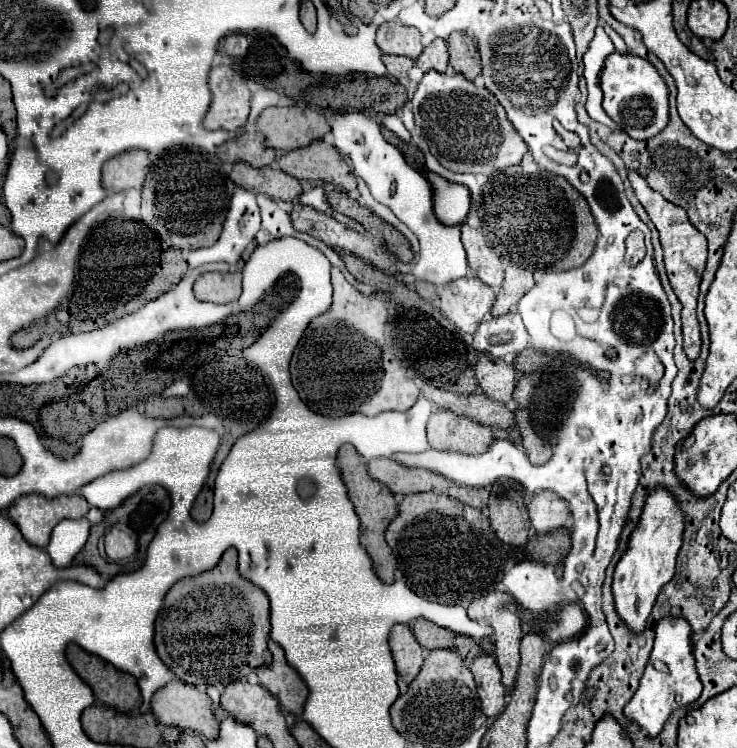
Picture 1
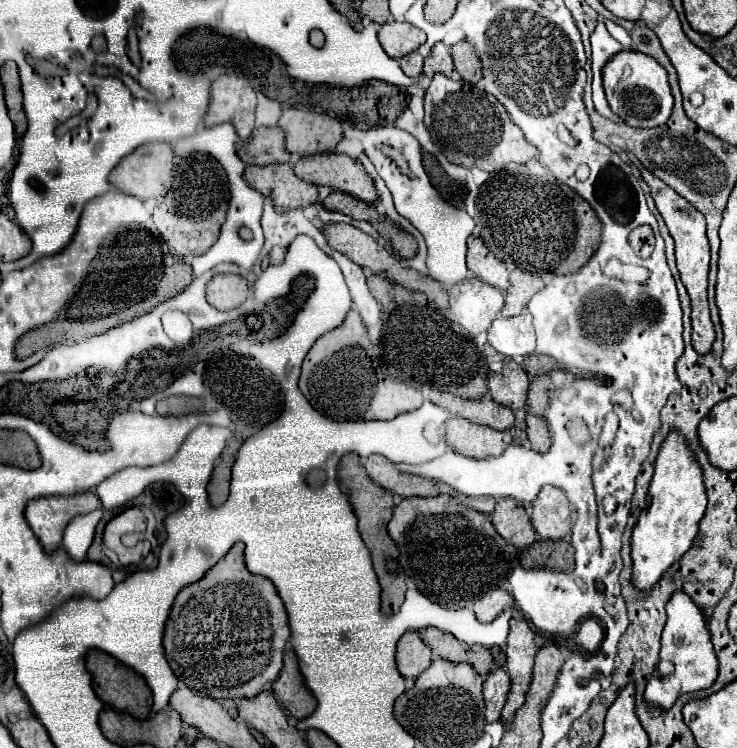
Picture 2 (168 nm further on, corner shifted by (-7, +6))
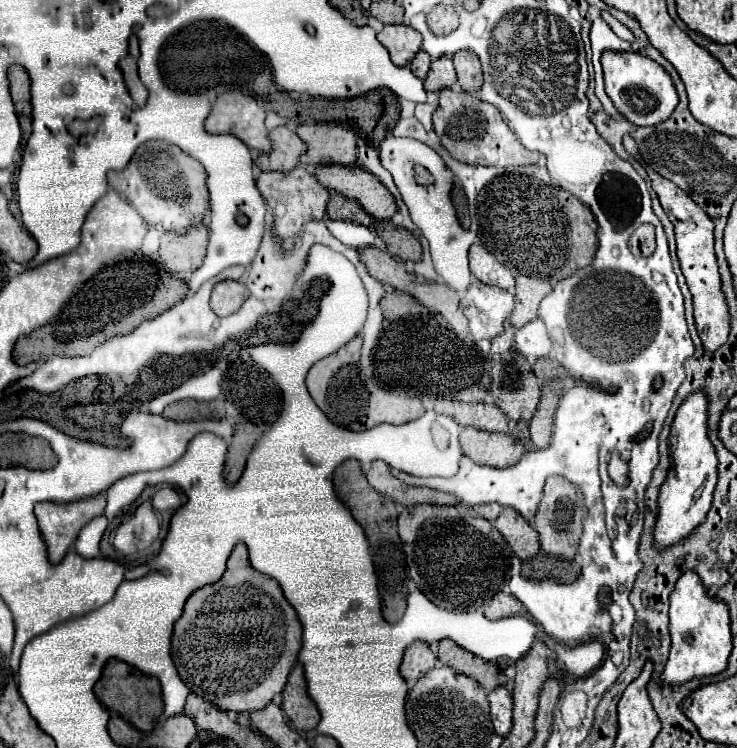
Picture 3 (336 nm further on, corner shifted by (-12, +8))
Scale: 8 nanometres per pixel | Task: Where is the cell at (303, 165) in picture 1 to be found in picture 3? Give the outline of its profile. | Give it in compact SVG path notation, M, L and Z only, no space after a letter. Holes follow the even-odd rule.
M320 166L316 168L316 178L322 186L360 202L376 220L390 220L398 212L388 188L384 188L374 174L358 166Z

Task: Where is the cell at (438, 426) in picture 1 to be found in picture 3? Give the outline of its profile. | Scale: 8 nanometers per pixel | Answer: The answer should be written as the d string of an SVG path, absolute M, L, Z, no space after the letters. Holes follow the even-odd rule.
M464 428L460 432L460 446L476 464L488 464L494 468L514 466L526 452L522 442L512 434L488 434L476 428Z

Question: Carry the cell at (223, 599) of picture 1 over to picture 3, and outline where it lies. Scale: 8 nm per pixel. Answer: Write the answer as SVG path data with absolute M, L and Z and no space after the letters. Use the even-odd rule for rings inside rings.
M236 544L230 554L226 574L212 586L196 590L186 606L180 620L174 624L172 636L172 658L182 682L190 692L202 696L206 702L228 712L254 712L262 710L280 694L286 686L288 674L296 662L302 646L302 626L296 610L288 604L278 582L250 566L248 548Z

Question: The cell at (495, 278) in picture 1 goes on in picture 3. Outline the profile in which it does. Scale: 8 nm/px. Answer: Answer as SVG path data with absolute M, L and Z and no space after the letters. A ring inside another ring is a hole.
M482 244L470 246L470 270L484 284L500 286L510 292L514 290L514 276L510 274L510 270L500 264Z

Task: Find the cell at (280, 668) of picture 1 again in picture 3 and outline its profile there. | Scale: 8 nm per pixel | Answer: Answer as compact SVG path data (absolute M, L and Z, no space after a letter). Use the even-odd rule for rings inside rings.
M300 664L292 668L288 684L282 692L282 710L296 732L308 732L320 722L320 712L306 692L304 670Z

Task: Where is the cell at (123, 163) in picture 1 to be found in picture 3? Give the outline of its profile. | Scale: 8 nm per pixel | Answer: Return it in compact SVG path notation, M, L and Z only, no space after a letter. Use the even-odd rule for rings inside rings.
M160 144L160 148L144 148L132 156L122 172L108 172L108 184L126 198L150 226L160 226L176 234L186 234L190 226L204 222L210 210L210 192L206 188L204 166L184 154L178 146Z

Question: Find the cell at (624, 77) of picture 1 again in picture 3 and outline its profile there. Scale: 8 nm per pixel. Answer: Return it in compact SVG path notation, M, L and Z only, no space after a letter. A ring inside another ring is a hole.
M608 50L602 56L602 68L604 68L606 94L614 102L616 110L628 122L636 126L656 126L670 118L670 114L678 104L678 94L672 84L672 78L666 74L666 70L660 64L638 52Z

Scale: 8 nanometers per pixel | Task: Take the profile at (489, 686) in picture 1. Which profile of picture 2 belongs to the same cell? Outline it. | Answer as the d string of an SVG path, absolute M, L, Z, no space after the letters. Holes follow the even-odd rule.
M495 666L483 682L483 696L485 696L485 720L495 722L501 720L501 710L505 706L509 694L509 674Z

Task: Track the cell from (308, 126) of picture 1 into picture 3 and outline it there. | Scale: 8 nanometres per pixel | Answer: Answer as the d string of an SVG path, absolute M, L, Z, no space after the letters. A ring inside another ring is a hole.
M302 124L300 140L308 146L300 158L308 166L356 166L356 134L340 124Z

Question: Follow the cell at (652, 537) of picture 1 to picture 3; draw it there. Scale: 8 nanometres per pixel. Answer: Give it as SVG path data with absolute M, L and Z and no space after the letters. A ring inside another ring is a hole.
M702 390L690 394L678 408L676 418L672 422L668 444L672 466L666 482L660 488L660 512L654 530L656 544L660 548L686 538L700 522L704 522L712 504L712 492L718 480L718 458L708 438L708 396Z

